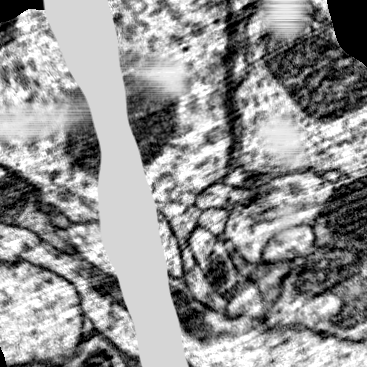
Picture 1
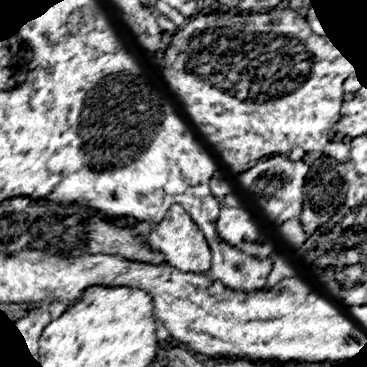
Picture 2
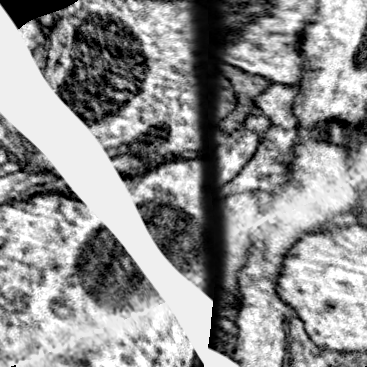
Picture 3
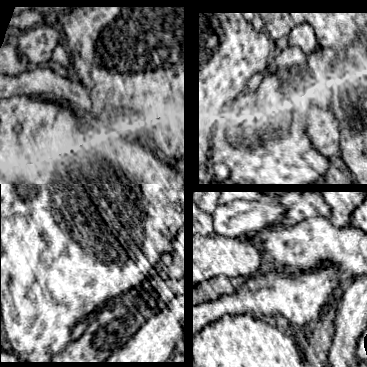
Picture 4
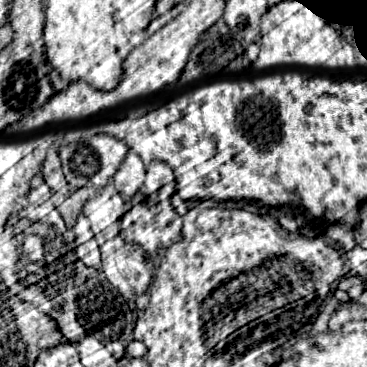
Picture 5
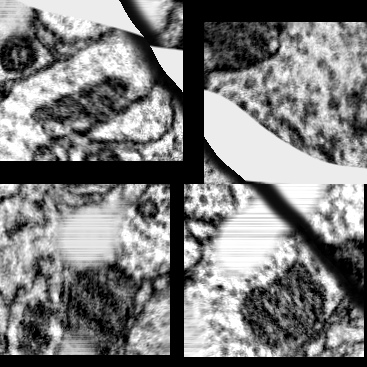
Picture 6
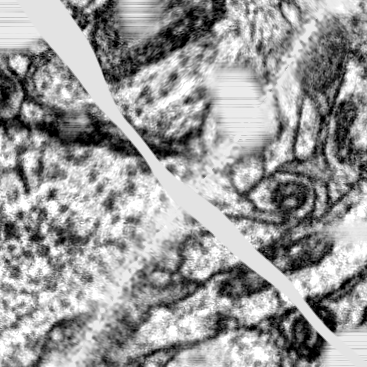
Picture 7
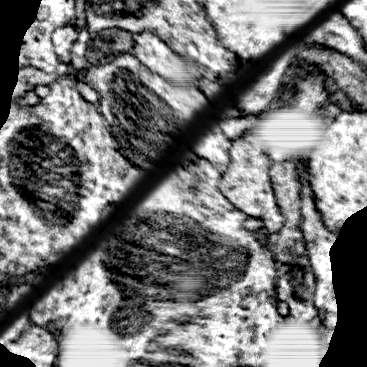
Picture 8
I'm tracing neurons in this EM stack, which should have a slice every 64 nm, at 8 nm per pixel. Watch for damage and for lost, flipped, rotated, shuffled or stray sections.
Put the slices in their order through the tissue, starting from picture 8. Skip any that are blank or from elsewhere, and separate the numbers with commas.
8, 4, 3, 2, 1, 5, 7, 6

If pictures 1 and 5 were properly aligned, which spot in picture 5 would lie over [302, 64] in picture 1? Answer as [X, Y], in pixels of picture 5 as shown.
[258, 297]

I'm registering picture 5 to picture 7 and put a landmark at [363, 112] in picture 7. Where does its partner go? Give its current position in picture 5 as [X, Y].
[42, 264]

